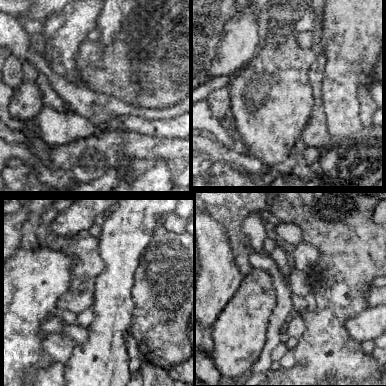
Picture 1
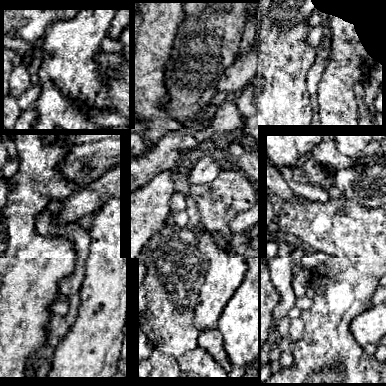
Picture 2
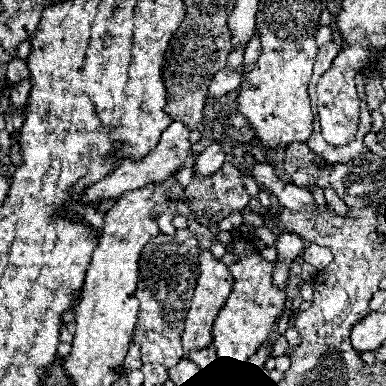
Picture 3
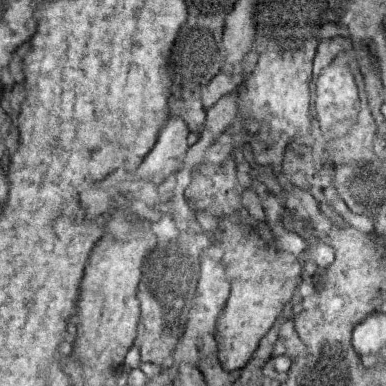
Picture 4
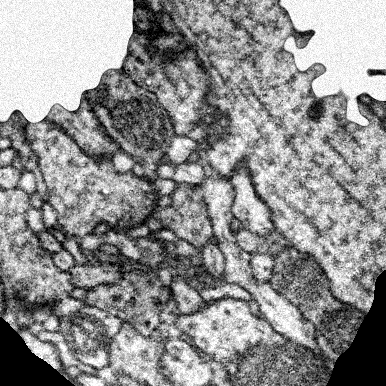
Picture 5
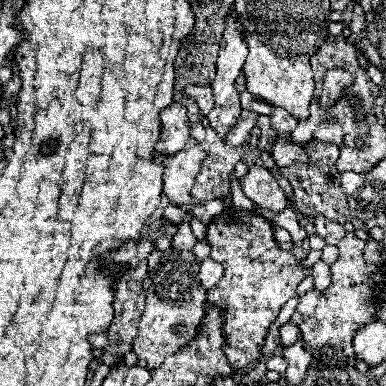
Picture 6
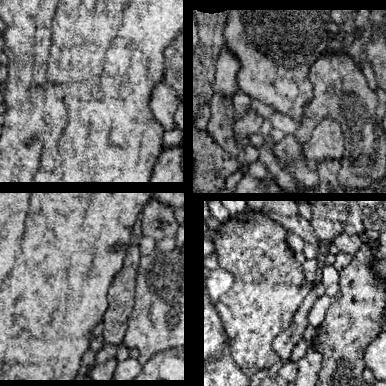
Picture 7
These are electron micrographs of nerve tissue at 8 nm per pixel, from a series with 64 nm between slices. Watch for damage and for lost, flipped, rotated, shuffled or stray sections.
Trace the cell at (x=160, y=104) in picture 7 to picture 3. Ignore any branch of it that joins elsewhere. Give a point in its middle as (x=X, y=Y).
(x=171, y=155)

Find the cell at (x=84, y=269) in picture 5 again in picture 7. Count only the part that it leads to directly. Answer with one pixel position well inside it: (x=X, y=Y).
(x=350, y=243)

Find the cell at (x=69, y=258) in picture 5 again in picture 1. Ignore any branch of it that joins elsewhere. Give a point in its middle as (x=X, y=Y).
(x=306, y=256)

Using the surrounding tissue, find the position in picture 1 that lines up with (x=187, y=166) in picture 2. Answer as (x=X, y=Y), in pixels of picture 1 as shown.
(x=180, y=163)

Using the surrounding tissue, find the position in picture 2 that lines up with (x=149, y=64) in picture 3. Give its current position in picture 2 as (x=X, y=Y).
(x=155, y=67)

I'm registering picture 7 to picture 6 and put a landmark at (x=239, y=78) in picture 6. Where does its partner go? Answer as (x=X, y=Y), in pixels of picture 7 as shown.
(x=239, y=88)

